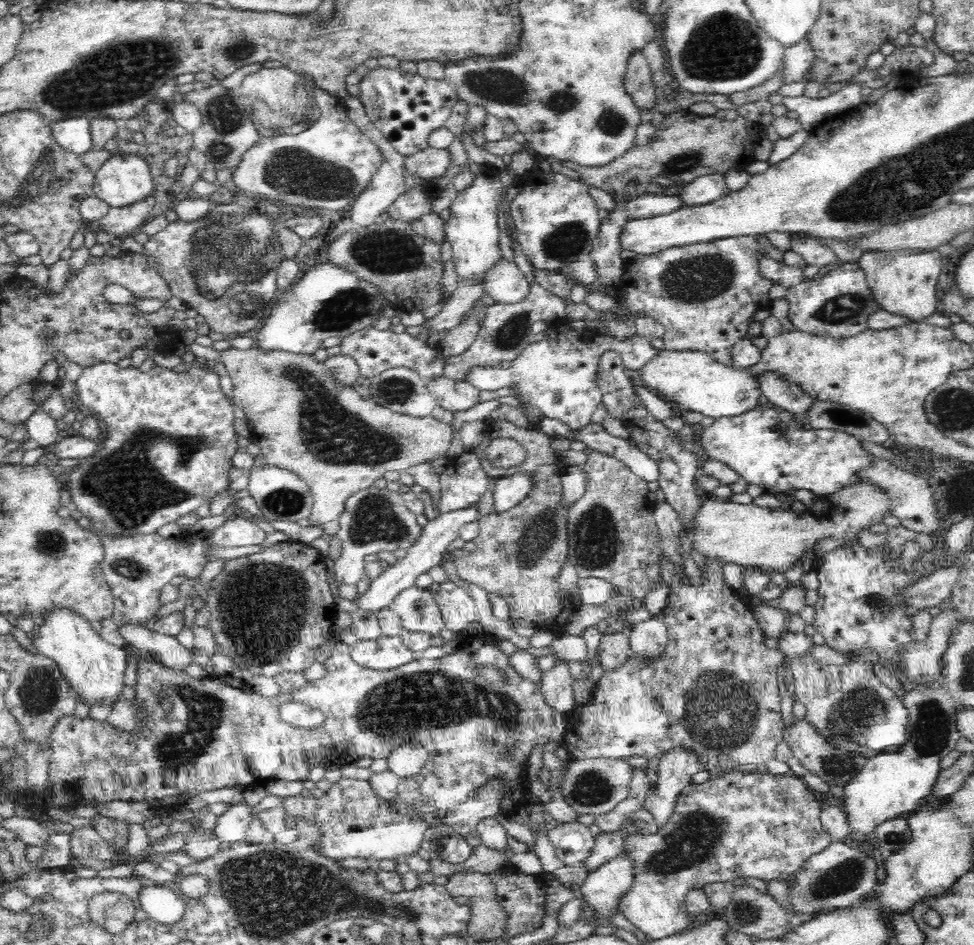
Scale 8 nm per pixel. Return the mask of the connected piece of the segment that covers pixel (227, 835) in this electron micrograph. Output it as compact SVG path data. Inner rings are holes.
M245 802L230 805L224 814L215 820L211 833L220 843L244 842L247 837L247 828L252 820L249 806Z

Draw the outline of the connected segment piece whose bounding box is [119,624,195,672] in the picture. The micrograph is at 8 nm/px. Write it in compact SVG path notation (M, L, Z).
M128 624L119 632L132 648L144 651L146 655L170 670L181 672L192 664L192 656L195 653L182 646L174 636L158 635L150 629L149 624L138 627Z

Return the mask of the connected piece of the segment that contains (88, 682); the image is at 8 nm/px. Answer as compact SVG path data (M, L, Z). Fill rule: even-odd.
M66 610L54 611L48 615L46 619L36 622L42 622L42 624L40 624L38 630L34 630L37 640L32 641L33 644L38 647L40 654L46 655L50 660L54 661L60 676L63 676L64 680L67 680L72 692L76 694L77 701L80 702L80 704L84 704L84 706L88 706L88 708L92 708L92 706L110 706L110 710L116 708L116 704L118 704L120 698L122 698L124 672L126 672L126 668L128 668L126 665L127 653L124 647L109 644L98 634L98 629L95 625L82 619L82 616L72 614Z

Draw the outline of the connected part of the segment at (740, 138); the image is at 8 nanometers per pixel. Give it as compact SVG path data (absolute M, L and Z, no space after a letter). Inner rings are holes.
M719 109L711 116L698 115L690 110L673 112L665 115L664 120L658 124L655 136L650 144L646 144L646 146L634 146L626 154L620 156L620 159L614 160L604 166L589 167L576 164L576 162L569 165L574 172L579 172L580 180L584 180L590 186L606 190L612 196L615 203L621 200L623 204L627 205L630 200L636 200L638 196L649 194L678 196L684 186L692 184L700 176L708 176L708 174L714 173L723 174L729 168L745 170L755 160L753 153L758 142L761 140L763 129L764 126L762 124L756 122L756 120L746 120L746 118L738 114L736 109ZM658 176L668 177L670 185L660 186L652 182L652 178Z

